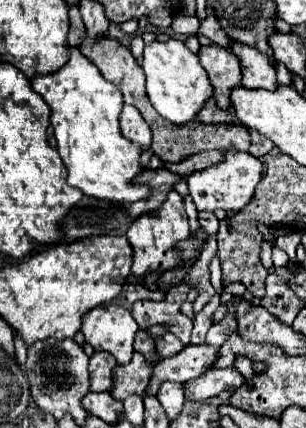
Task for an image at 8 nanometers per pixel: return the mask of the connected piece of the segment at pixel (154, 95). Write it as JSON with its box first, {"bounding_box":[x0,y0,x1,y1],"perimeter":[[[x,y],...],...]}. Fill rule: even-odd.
{"bounding_box":[142,39,212,125],"perimeter":[[[180,39],[148,43],[142,55],[142,71],[146,75],[146,95],[150,103],[170,123],[184,125],[192,121],[206,99],[212,97],[212,87],[200,59]]]}

